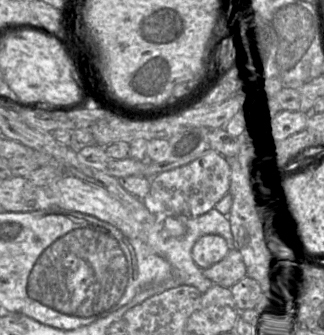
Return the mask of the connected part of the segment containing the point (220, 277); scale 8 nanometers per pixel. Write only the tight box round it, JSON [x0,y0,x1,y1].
[203,248,246,288]

